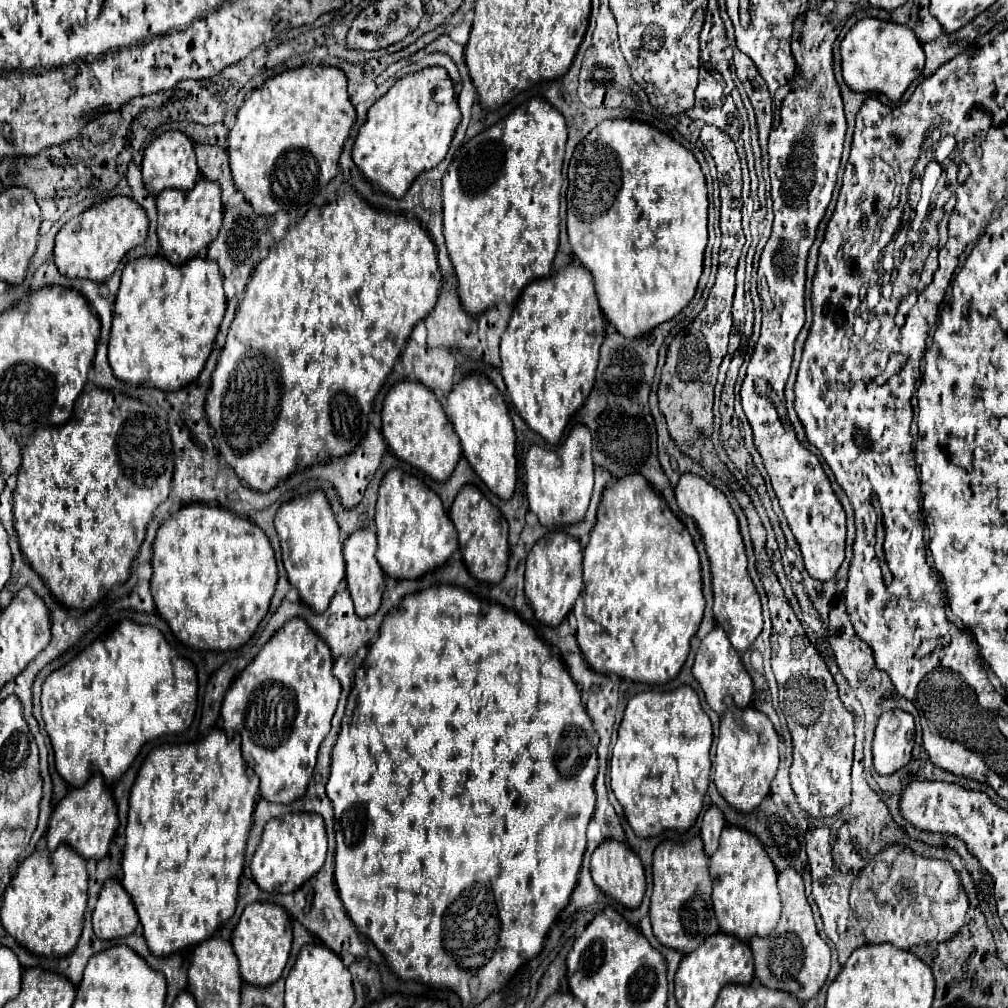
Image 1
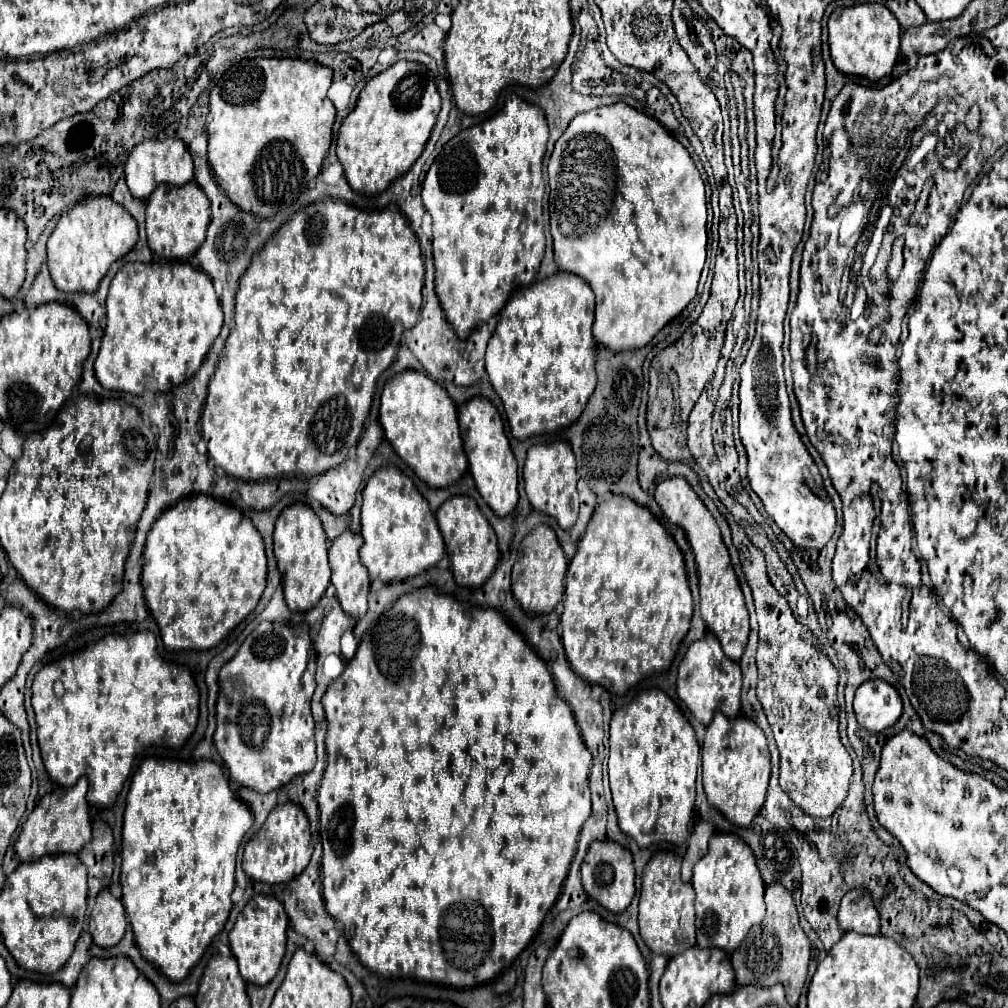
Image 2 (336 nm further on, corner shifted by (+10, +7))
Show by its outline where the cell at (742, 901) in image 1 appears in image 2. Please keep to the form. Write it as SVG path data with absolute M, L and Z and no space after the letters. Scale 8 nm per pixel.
M716 834L712 836L712 844L708 848L708 854L696 862L692 886L696 890L696 940L698 946L716 946L724 952L734 952L738 944L744 940L748 930L754 924L760 924L764 920L764 880L760 876L760 870L756 868L756 858L752 856L752 850L740 836L732 834Z

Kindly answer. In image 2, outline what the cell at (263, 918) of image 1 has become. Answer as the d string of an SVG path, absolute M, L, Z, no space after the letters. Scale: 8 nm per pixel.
M258 894L244 906L230 932L230 948L246 982L268 984L276 976L286 950L286 930L288 916L284 912L284 906L274 896Z

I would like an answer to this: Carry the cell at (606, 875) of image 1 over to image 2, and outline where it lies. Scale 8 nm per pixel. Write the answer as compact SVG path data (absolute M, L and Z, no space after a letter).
M602 840L592 842L582 864L582 886L590 898L600 902L610 912L624 912L634 898L634 864L630 850L622 848L618 842Z

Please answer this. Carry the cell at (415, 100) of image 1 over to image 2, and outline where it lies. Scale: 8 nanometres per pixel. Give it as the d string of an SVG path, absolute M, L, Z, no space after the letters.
M400 60L362 88L356 108L344 118L336 154L354 192L380 194L392 180L406 174L424 152L440 112L440 94L432 72L418 62Z

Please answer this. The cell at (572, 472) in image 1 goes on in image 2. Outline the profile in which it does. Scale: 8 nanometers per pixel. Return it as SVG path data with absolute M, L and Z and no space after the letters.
M554 440L550 444L534 444L526 454L524 482L526 482L526 496L534 510L554 516L564 530L570 530L574 526L578 518L578 492L576 492L578 476L576 476L576 460L566 440Z

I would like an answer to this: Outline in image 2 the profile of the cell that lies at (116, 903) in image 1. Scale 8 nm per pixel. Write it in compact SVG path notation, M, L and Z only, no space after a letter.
M108 888L100 892L90 912L88 924L90 924L90 934L98 946L102 948L116 946L126 932L126 912L122 908L120 898L112 896Z

